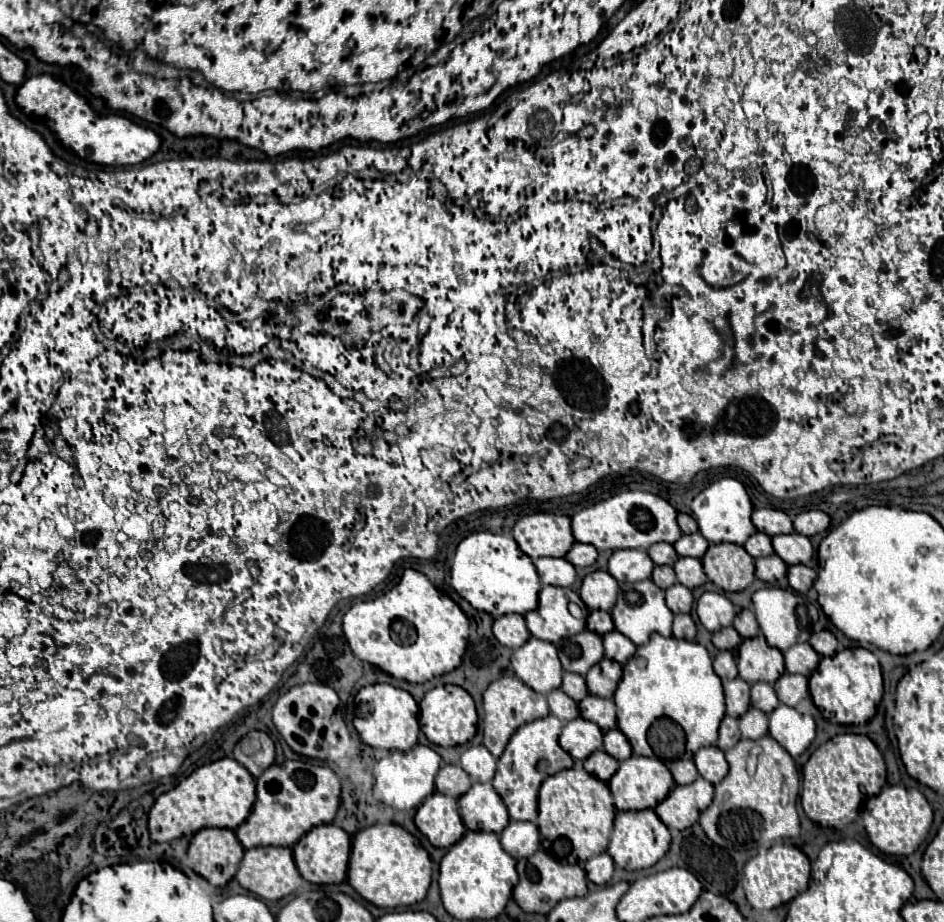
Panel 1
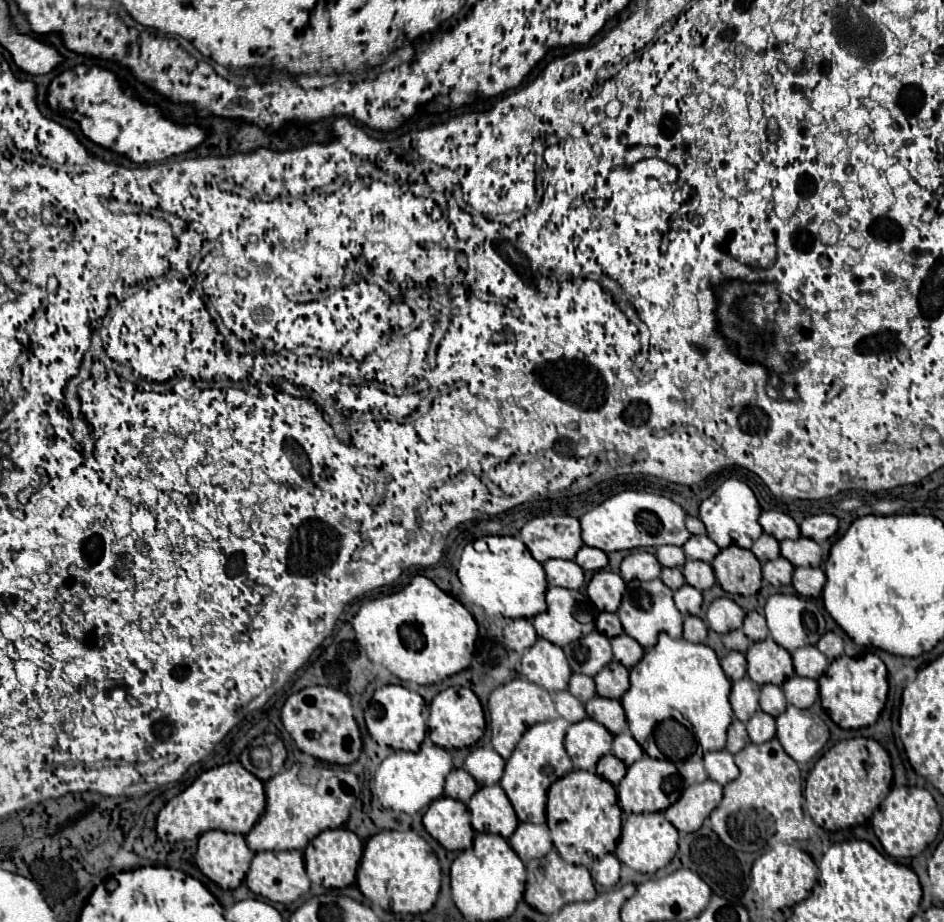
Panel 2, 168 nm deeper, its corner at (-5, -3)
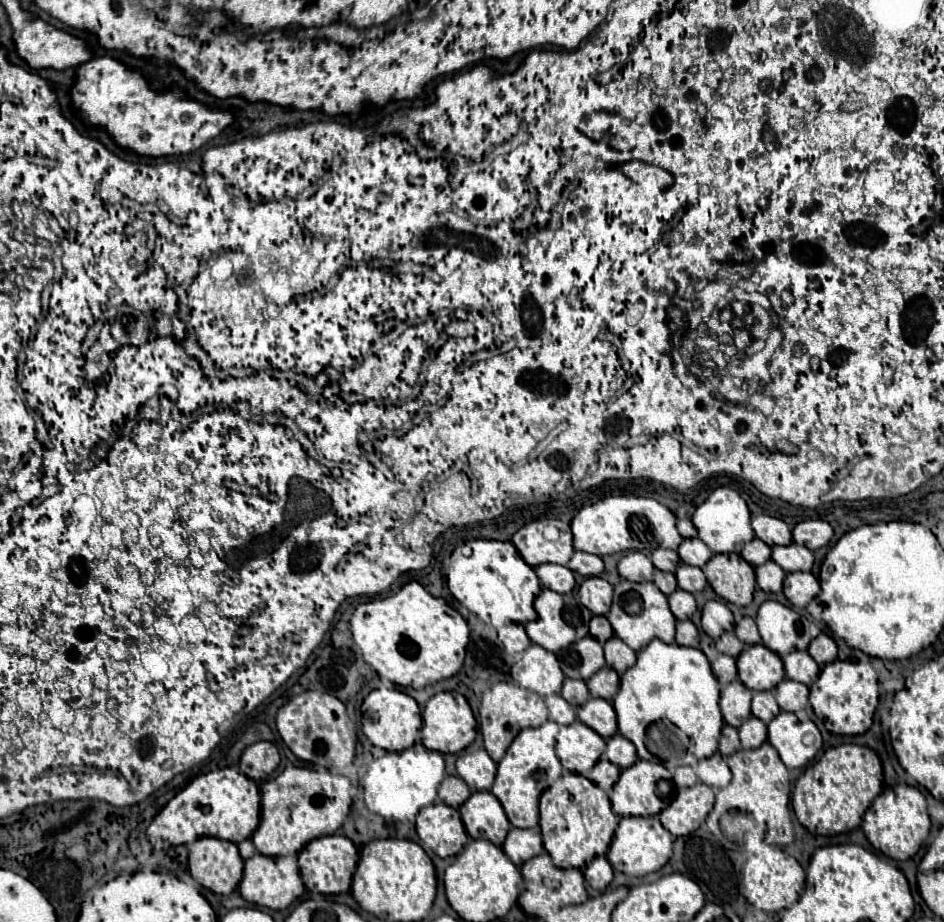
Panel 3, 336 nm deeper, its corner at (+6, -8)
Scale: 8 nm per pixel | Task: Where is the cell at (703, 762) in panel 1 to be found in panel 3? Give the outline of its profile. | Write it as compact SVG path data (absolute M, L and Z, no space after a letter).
M715 752L709 758L699 760L697 766L695 766L695 772L697 772L701 782L705 782L707 786L711 786L715 790L725 788L731 782L731 770L729 770L729 766L725 764L725 760L721 758L719 752Z

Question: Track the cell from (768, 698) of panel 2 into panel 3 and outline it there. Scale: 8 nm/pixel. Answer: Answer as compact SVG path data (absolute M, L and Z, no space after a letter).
M755 692L753 694L753 704L751 704L751 714L763 720L765 724L771 722L777 714L781 712L775 696L771 692Z

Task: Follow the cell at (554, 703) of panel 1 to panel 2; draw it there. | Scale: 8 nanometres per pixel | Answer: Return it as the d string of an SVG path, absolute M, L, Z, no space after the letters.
M558 691L554 693L554 703L556 703L556 711L560 717L568 719L570 723L582 721L586 717L584 713L584 703L580 703L576 697L572 697L572 693L568 691Z

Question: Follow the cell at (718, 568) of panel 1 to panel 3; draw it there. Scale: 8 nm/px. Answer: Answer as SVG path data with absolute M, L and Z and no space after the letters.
M713 554L705 564L711 588L731 604L747 606L755 592L753 568L739 554Z

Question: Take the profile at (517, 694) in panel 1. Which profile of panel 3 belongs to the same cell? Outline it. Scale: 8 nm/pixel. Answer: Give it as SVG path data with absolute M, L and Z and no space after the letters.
M497 682L497 684L493 684L491 688L487 688L483 692L481 708L479 708L479 724L481 724L485 750L493 758L493 762L499 762L503 758L505 750L509 748L513 738L523 728L531 728L531 726L541 726L545 722L553 722L549 718L549 710L547 710L545 698L547 696L533 694L533 692L529 692L529 690L521 688L521 686L507 684L507 682Z

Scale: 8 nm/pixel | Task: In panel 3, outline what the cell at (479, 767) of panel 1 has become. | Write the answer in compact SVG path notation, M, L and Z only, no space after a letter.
M475 750L457 758L457 772L471 792L481 792L493 786L497 764L489 758L489 754L485 754L485 750Z

